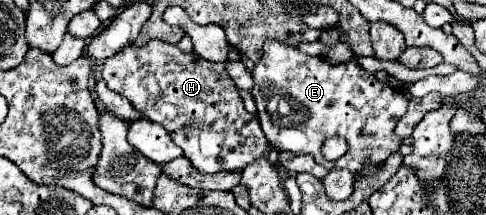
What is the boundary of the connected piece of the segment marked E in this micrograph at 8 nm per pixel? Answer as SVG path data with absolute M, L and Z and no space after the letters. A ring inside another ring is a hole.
M266 41L262 61L252 73L252 97L258 107L258 119L268 143L278 151L294 155L312 155L326 169L348 169L356 173L364 159L384 163L390 153L398 151L394 125L406 113L408 99L404 93L380 83L356 61L330 65L322 57L304 55L300 49L280 41ZM330 137L342 137L348 143L346 155L338 161L326 161L320 147Z

